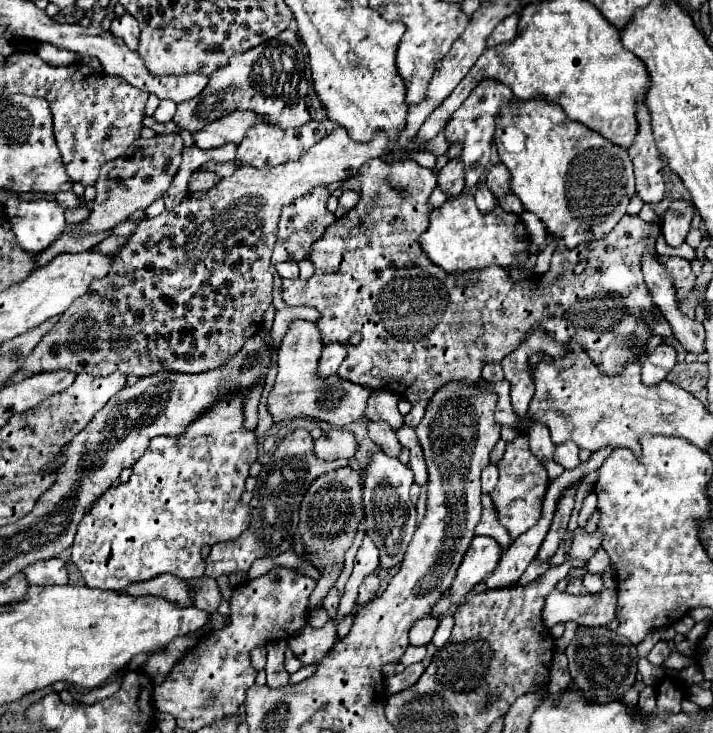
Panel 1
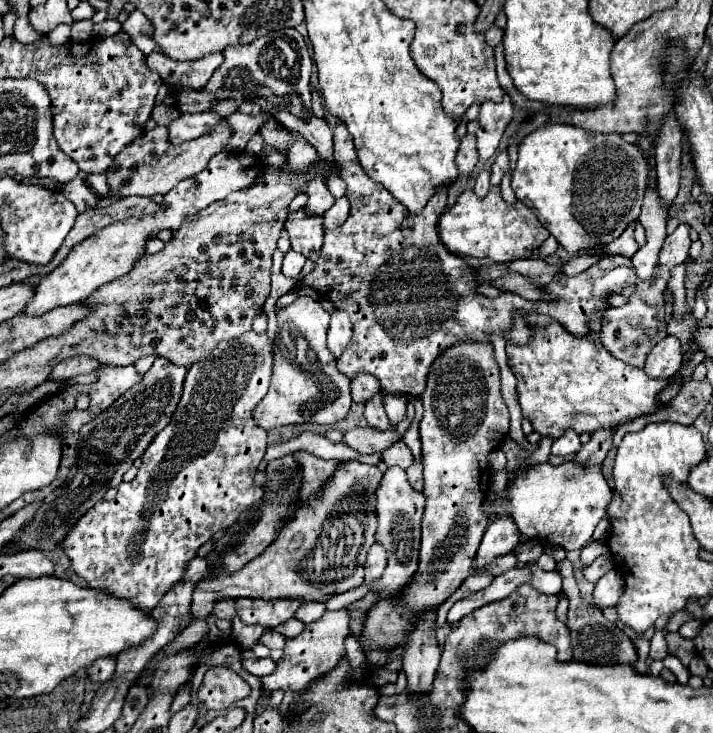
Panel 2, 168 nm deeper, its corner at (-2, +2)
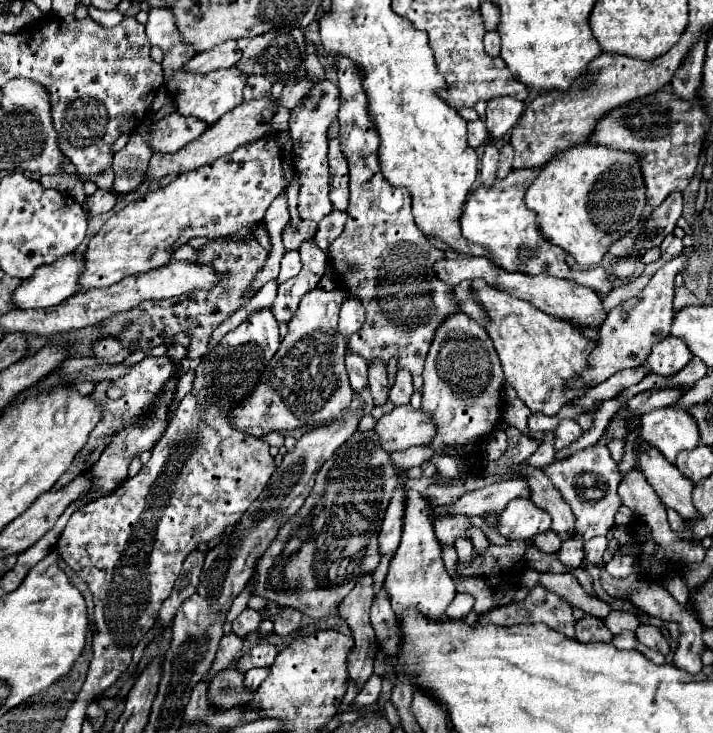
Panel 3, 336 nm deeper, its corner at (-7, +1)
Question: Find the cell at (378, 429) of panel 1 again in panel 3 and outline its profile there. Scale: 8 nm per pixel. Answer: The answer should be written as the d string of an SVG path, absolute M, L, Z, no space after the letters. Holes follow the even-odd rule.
M373 360L369 364L369 390L375 406L381 406L387 402L389 380L387 380L387 366L381 360Z

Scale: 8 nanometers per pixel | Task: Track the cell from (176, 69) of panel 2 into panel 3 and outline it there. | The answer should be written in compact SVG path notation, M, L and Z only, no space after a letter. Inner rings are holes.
M227 40L223 42L221 46L215 46L211 50L205 50L205 52L199 52L185 68L189 72L213 72L213 70L223 70L223 68L229 68L229 66L235 66L241 58L241 50L237 48L237 44L233 40Z

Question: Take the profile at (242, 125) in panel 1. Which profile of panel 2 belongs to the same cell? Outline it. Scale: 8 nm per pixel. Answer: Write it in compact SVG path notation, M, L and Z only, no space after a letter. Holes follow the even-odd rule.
M182 113L174 123L170 123L170 141L174 145L198 139L210 131L214 131L220 123L224 121L224 117L220 117L218 113Z

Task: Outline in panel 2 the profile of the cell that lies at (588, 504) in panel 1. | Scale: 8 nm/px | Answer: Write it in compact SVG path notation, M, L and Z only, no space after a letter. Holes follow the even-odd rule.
M566 461L558 467L552 467L550 463L538 463L532 465L524 477L518 477L512 485L508 485L506 499L488 493L484 511L486 515L490 515L490 511L496 515L510 513L524 537L538 539L548 545L554 543L566 551L576 551L590 541L610 499L612 489L602 477L600 467L576 467L574 461Z

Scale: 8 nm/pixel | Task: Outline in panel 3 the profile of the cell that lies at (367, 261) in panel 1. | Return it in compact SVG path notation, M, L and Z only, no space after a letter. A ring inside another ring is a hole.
M349 58L337 62L341 90L339 142L349 162L351 198L345 230L333 242L327 256L333 260L331 268L337 274L337 284L345 286L347 294L361 294L361 302L365 302L367 310L365 324L347 342L349 352L363 356L367 362L371 362L371 358L389 362L391 356L399 356L399 368L417 376L423 370L437 326L451 312L459 310L459 304L453 300L451 288L433 274L433 262L445 258L445 254L417 228L411 214L409 190L389 186L381 172L377 128L367 112L369 104L363 90L363 74L357 70Z

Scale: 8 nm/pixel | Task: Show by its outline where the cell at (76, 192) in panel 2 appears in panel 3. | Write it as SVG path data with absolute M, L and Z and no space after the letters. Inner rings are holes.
M97 190L93 196L87 198L87 206L89 210L93 210L93 216L97 214L105 214L115 206L117 194L113 194L111 190Z

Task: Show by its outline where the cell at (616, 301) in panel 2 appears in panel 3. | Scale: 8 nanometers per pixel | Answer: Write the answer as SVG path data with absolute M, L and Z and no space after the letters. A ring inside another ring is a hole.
M525 168L525 170L511 170L507 178L495 182L491 186L479 184L467 198L465 212L461 216L461 234L475 244L481 244L491 250L493 262L501 266L507 272L521 272L521 274L551 274L557 278L573 278L575 282L581 282L595 292L609 292L611 290L611 278L601 268L595 266L595 272L575 272L565 264L565 250L551 244L541 230L537 230L535 214L525 206L525 190L527 186L537 178L539 168ZM527 182L527 184L525 184Z

